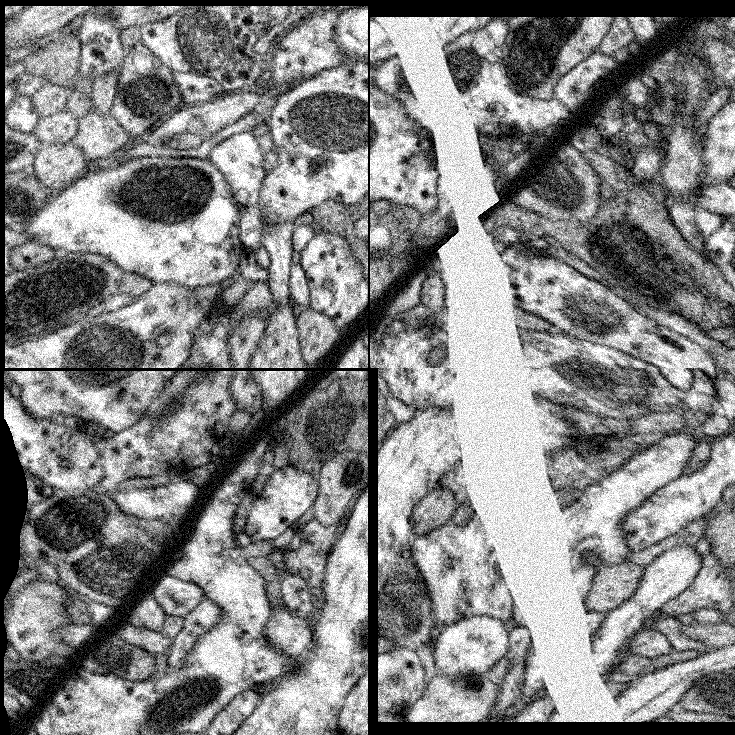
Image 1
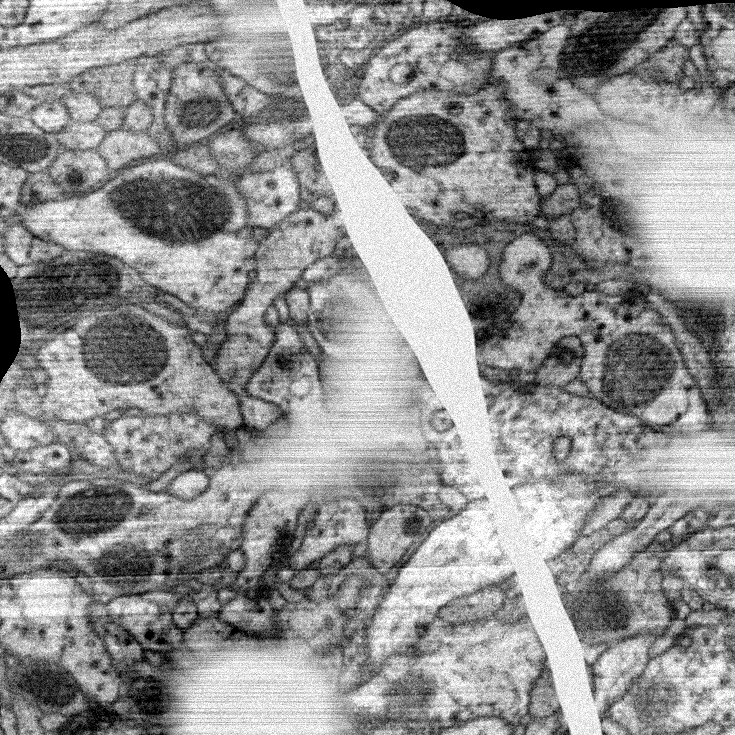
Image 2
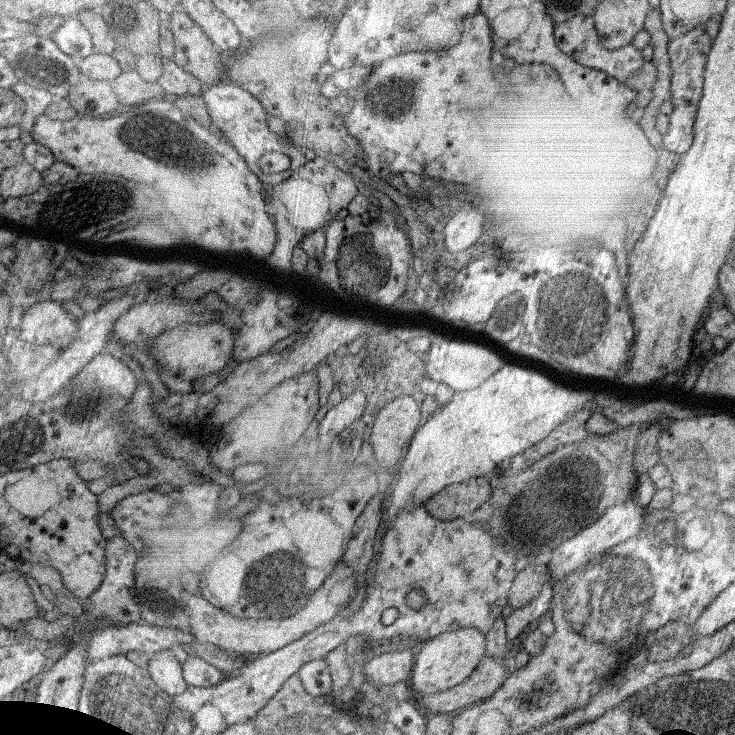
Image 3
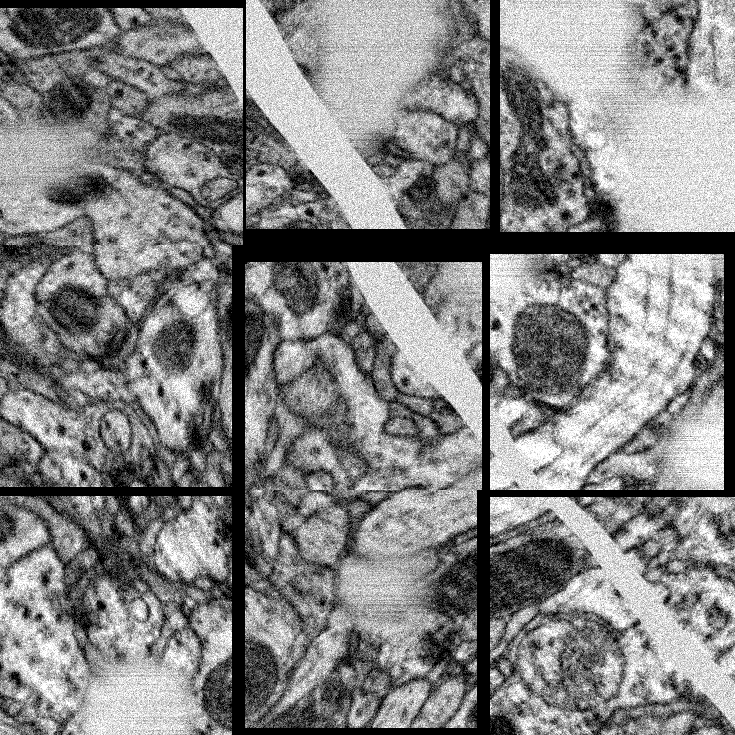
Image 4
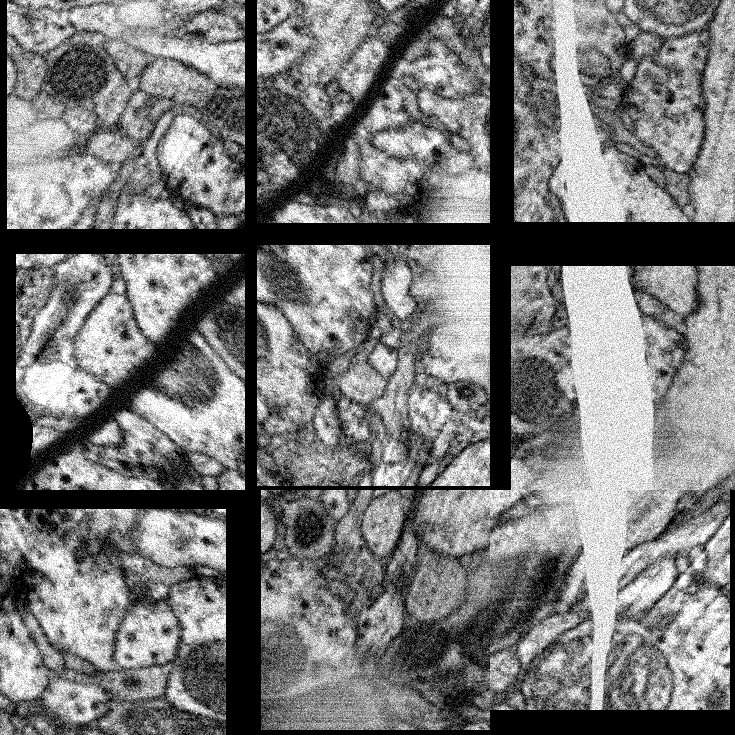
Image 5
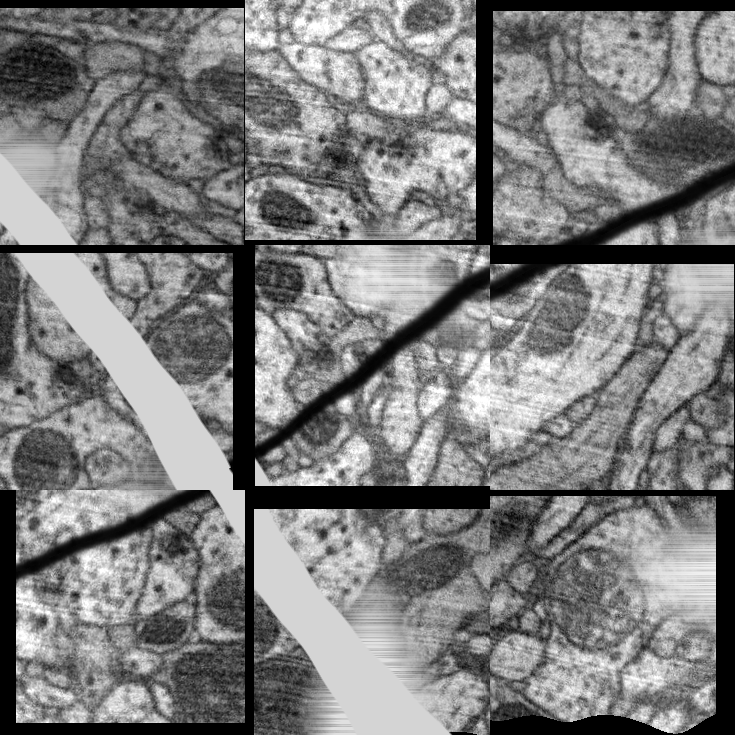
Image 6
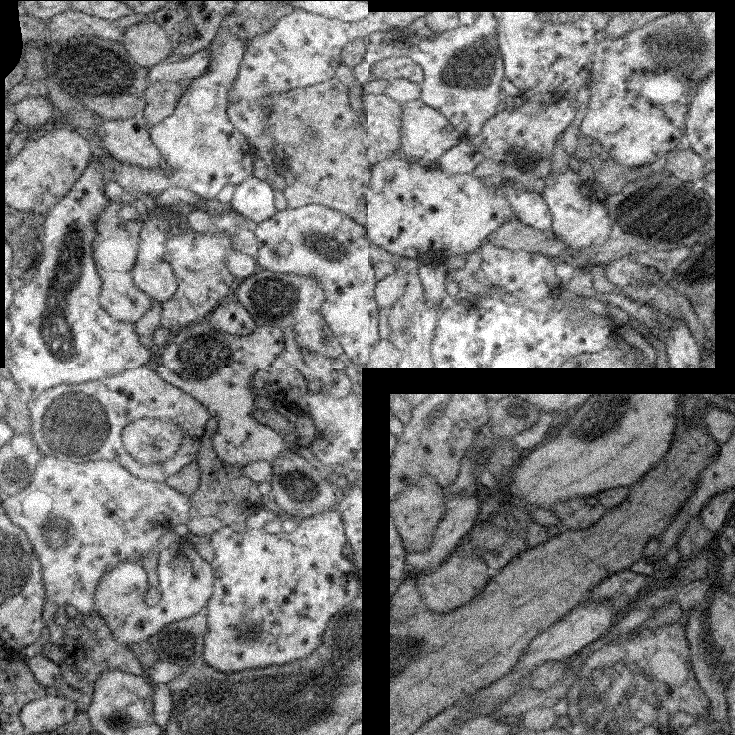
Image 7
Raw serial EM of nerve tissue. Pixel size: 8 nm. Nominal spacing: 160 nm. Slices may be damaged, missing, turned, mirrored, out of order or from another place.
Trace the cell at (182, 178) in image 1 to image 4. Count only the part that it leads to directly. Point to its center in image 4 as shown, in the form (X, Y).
(155, 242)

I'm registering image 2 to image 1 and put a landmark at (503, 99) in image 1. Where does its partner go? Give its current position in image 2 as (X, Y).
(552, 107)

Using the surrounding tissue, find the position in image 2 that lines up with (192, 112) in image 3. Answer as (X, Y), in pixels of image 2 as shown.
(176, 168)

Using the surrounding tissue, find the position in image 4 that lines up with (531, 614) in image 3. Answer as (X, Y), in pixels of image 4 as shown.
(494, 658)

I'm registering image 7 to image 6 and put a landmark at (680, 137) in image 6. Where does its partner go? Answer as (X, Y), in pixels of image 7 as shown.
(668, 208)

